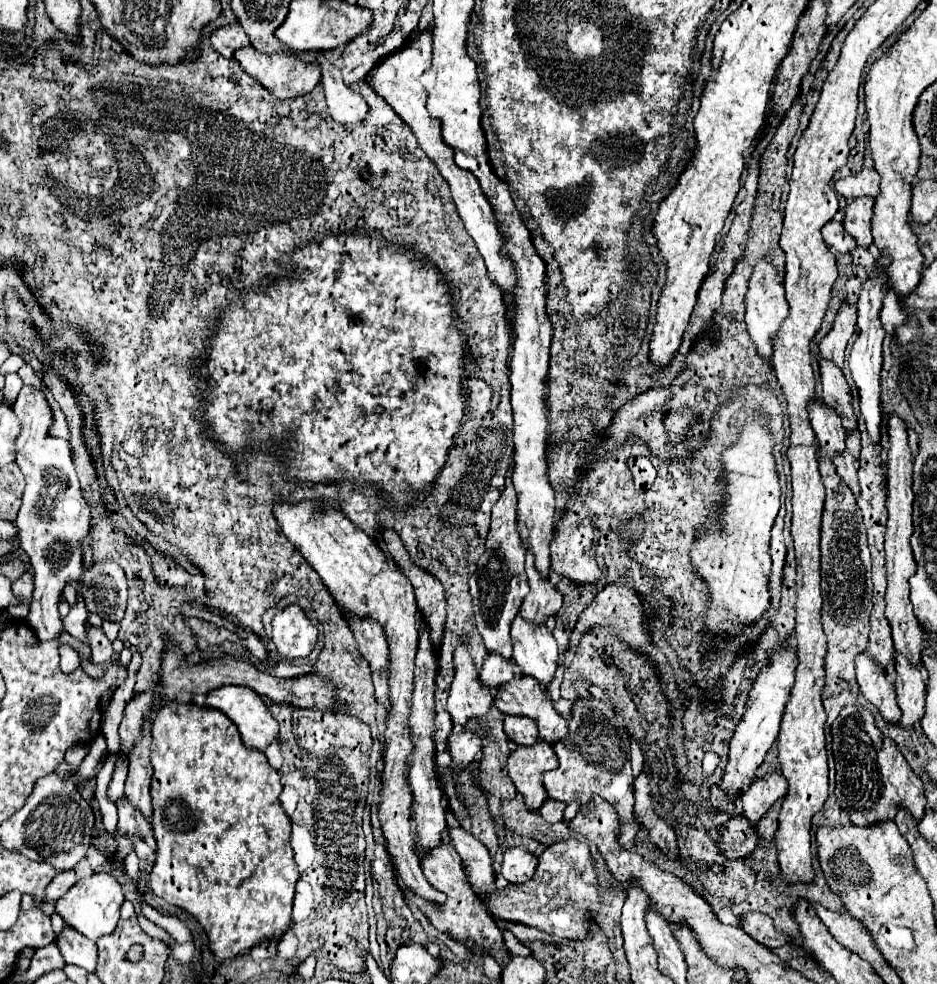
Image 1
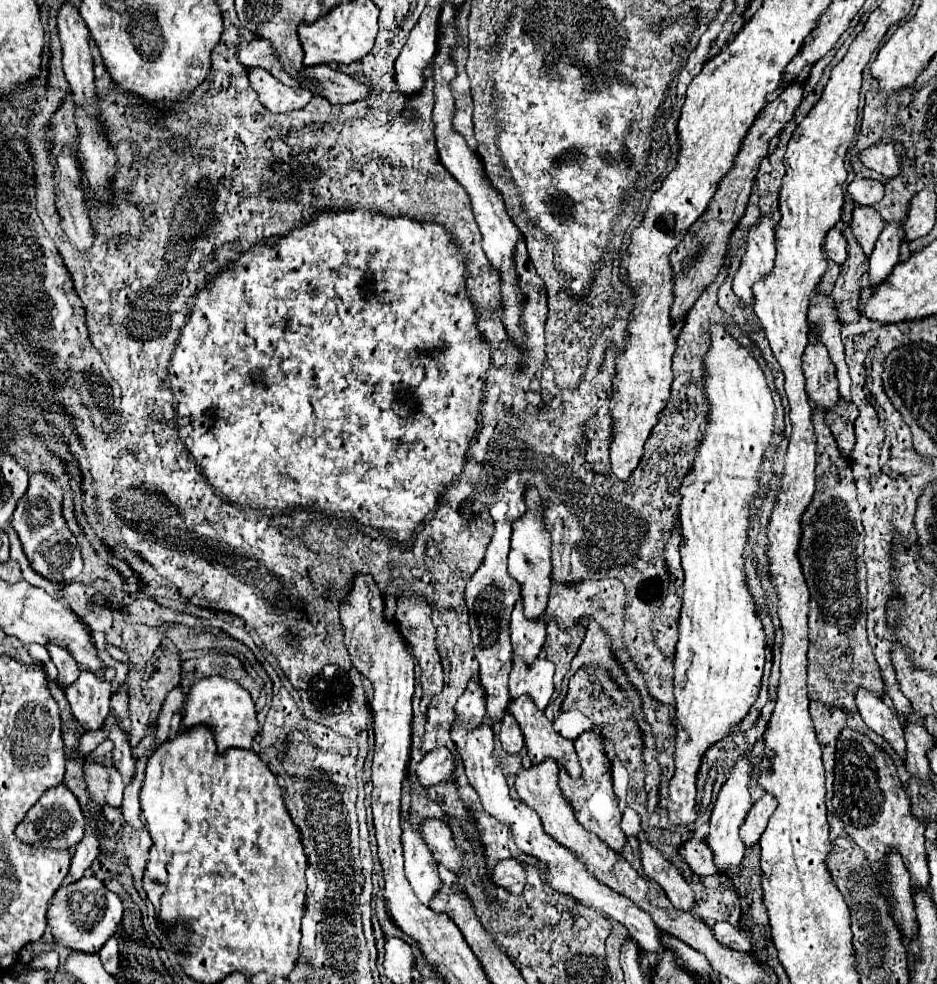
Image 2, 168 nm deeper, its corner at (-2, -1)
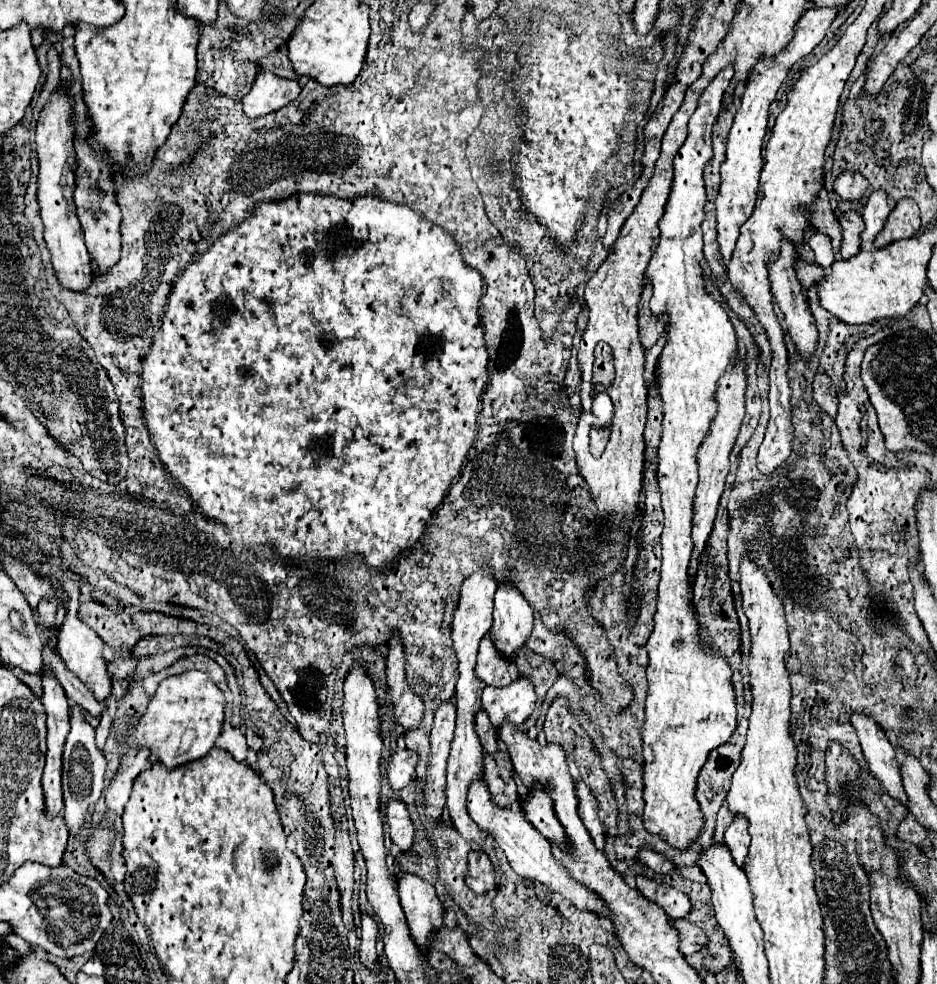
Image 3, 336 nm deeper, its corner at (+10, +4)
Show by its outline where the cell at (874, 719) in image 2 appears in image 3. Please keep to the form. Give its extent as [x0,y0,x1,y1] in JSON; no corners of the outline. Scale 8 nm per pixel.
[851,714,907,806]

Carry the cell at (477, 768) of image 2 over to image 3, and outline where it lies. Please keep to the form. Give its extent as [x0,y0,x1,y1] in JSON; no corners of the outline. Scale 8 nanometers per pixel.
[467,780,609,918]

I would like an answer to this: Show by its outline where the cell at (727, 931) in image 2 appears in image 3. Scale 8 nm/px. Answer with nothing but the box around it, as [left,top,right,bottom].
[671,918,709,956]

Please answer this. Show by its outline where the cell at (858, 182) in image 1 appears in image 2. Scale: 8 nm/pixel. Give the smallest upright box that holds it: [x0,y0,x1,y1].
[847,177,885,205]

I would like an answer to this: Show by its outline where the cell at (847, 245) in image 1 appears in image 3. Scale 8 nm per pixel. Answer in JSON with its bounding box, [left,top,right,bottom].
[809,232,835,268]

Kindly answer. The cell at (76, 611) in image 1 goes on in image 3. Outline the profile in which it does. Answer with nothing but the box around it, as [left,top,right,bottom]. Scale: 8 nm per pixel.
[63,708,105,830]

